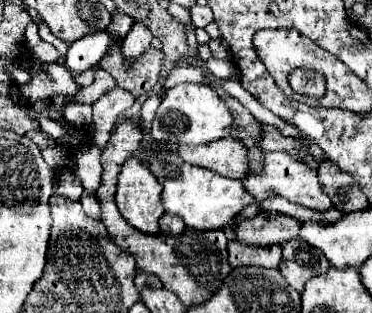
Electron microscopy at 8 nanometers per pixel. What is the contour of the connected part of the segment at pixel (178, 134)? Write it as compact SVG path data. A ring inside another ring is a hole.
M179 83L169 89L159 105L159 111L151 125L151 137L155 141L165 141L171 145L203 145L215 139L227 137L231 133L233 117L217 93L203 83Z

